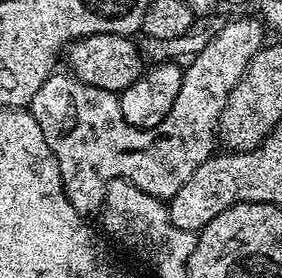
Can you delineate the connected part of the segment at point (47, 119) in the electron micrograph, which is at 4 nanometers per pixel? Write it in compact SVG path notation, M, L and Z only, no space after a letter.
M259 18L232 19L219 32L213 34L206 46L200 48L191 56L189 67L183 68L184 80L178 89L178 97L174 97L174 105L162 121L153 127L131 127L122 117L120 100L113 92L106 89L98 89L94 85L86 85L81 79L77 79L71 73L54 73L34 93L30 110L34 121L38 121L38 129L42 129L42 137L46 145L54 153L58 161L58 169L62 177L62 185L70 205L78 209L82 217L99 212L101 203L104 202L104 189L115 179L124 179L133 183L138 189L150 193L156 199L165 201L172 198L190 176L194 169L202 165L214 154L214 140L218 135L220 126L220 114L242 73L250 65L250 61L265 46L266 28Z

